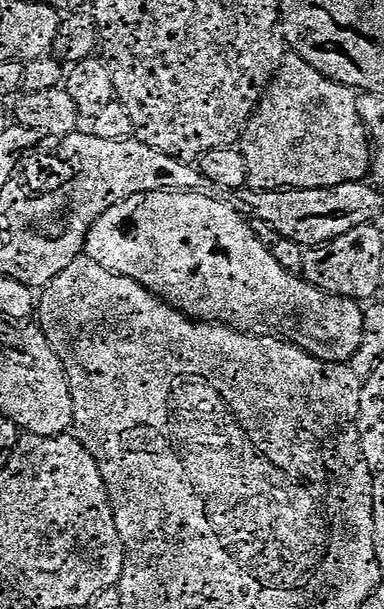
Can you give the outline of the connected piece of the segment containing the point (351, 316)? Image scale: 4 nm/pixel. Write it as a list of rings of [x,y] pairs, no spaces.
[[[165,192],[151,200],[136,200],[131,203],[128,214],[116,214],[120,212],[109,212],[104,214],[93,224],[88,233],[88,244],[86,247],[86,257],[90,260],[102,264],[111,274],[120,274],[123,278],[134,280],[142,284],[151,294],[158,295],[165,303],[176,309],[181,314],[187,315],[193,321],[210,322],[217,325],[229,326],[241,332],[257,333],[260,328],[268,328],[270,332],[280,333],[289,341],[303,348],[308,354],[314,355],[323,362],[347,363],[358,350],[358,345],[362,342],[362,324],[364,323],[363,307],[353,298],[334,296],[326,293],[315,286],[309,284],[301,276],[292,275],[278,264],[271,249],[265,246],[264,242],[258,240],[254,235],[251,223],[244,215],[238,213],[229,203],[224,203],[207,198],[204,192]]]

